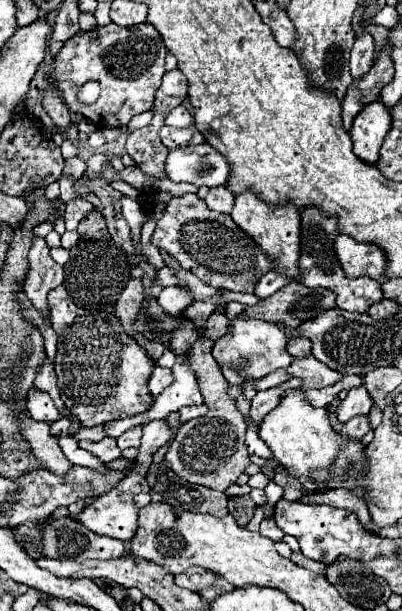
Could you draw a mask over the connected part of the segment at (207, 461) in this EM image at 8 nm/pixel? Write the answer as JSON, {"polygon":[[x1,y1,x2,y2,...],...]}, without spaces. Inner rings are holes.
{"polygon":[[215,311,203,329,199,329,199,339,189,347,185,361,191,365,191,369,197,375,199,381,199,389,205,397,205,405,209,407,209,411,205,413,205,417,187,421,179,427,175,441,171,443,169,453,165,455,169,467,187,483,193,485,205,485,217,491,225,491,231,483,235,483,235,479,251,465,249,461,249,453,245,447,245,419,243,415,237,411,235,401,227,397,225,389,227,389,227,381,221,373,221,367,217,365,217,361,211,355,211,347,213,341,219,339,225,331,227,331,229,319,223,315,223,311]]}

